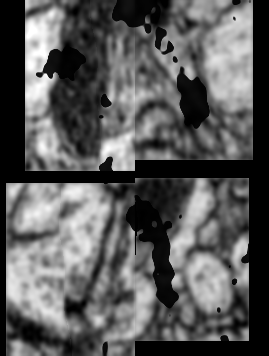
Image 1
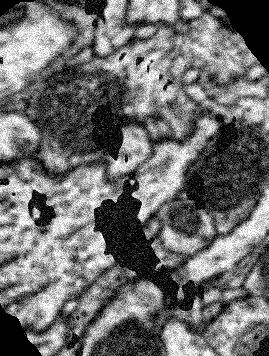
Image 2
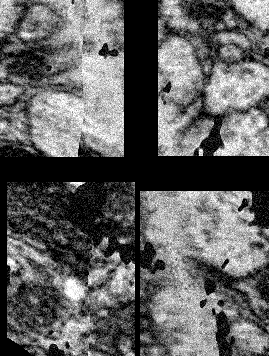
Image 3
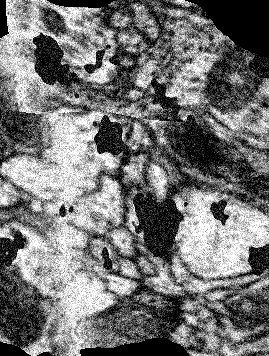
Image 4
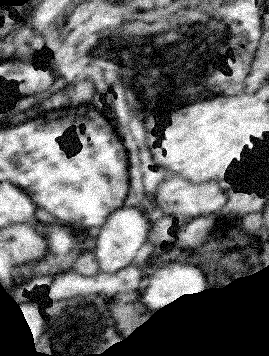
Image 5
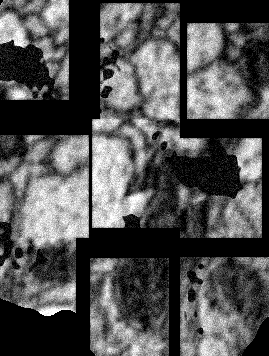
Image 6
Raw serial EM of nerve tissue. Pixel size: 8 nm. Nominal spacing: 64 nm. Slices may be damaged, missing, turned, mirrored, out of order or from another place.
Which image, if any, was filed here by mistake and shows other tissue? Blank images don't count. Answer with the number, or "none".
2

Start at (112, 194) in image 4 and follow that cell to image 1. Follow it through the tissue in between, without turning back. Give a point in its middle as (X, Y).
(208, 279)

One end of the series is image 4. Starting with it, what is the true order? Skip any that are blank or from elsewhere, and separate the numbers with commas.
4, 6, 3, 1, 5

